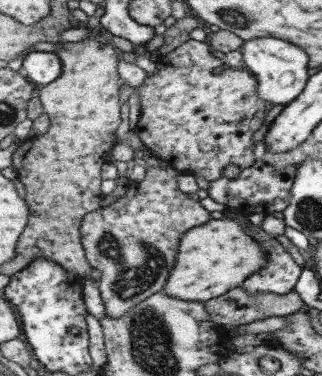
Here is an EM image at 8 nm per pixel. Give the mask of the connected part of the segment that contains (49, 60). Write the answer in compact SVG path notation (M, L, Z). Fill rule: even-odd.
M33 51L22 60L20 72L41 87L60 75L60 60L54 52Z

